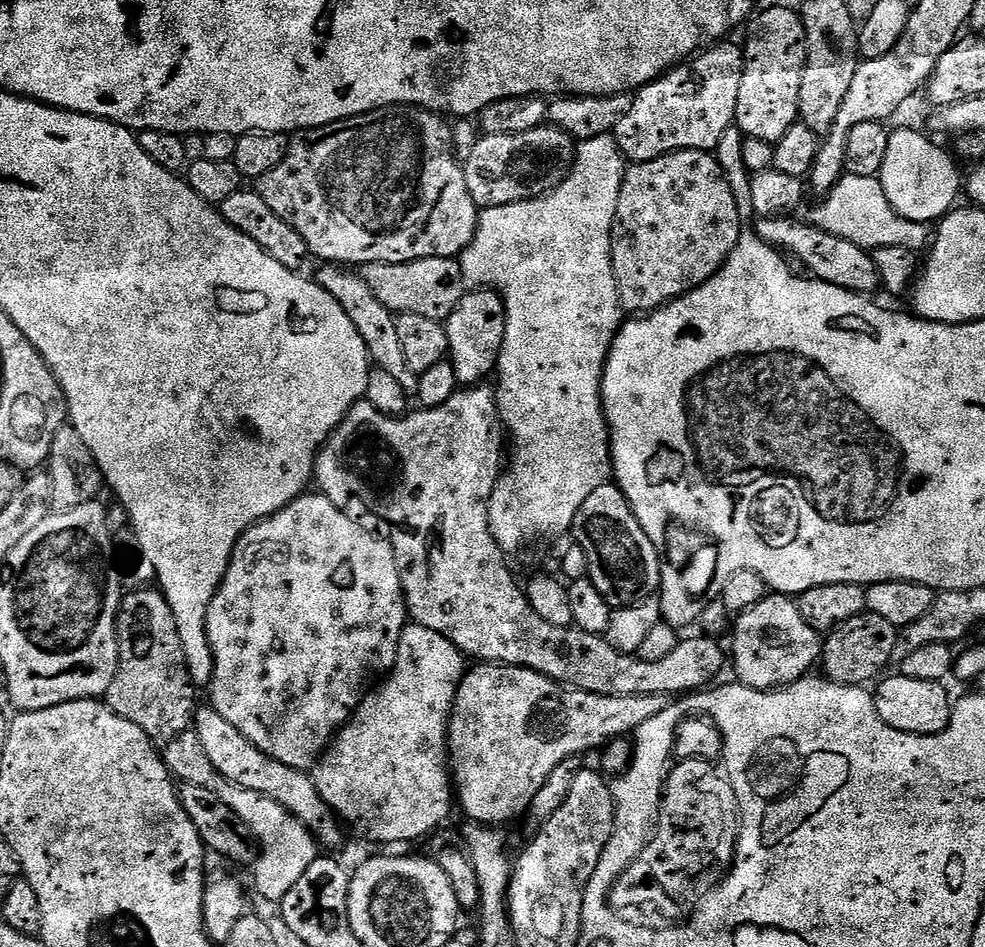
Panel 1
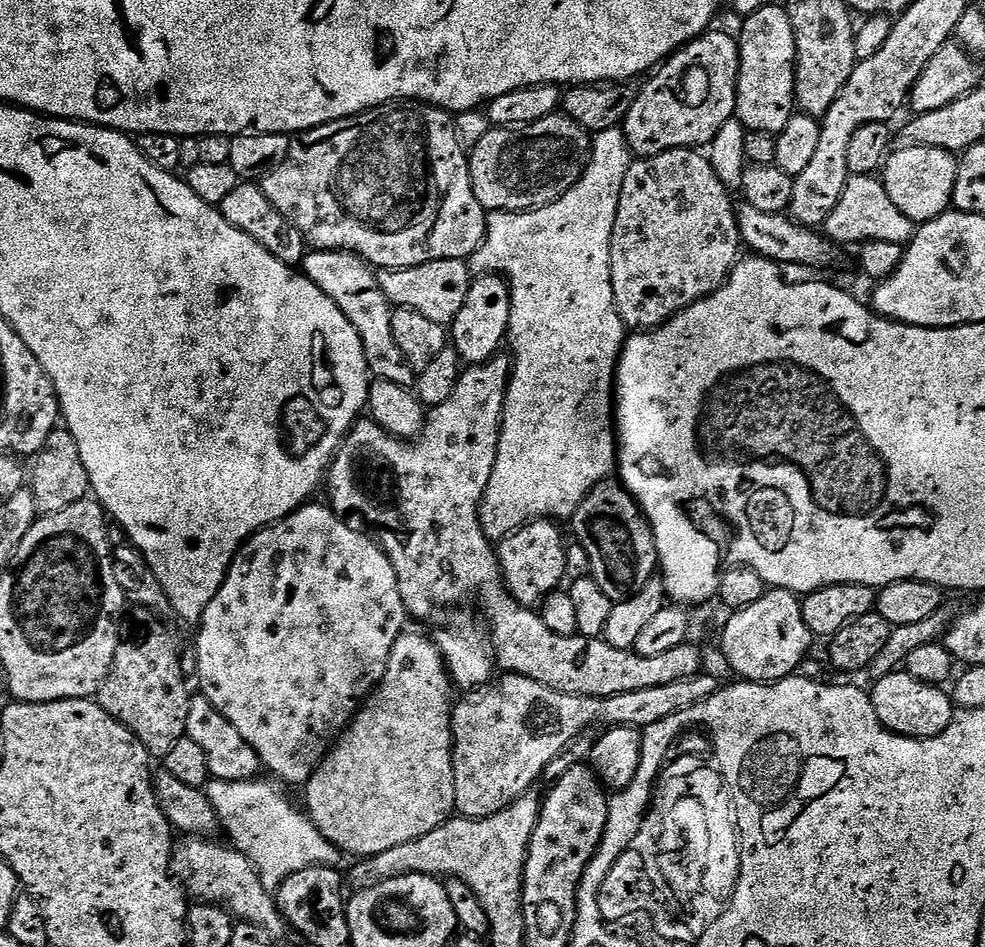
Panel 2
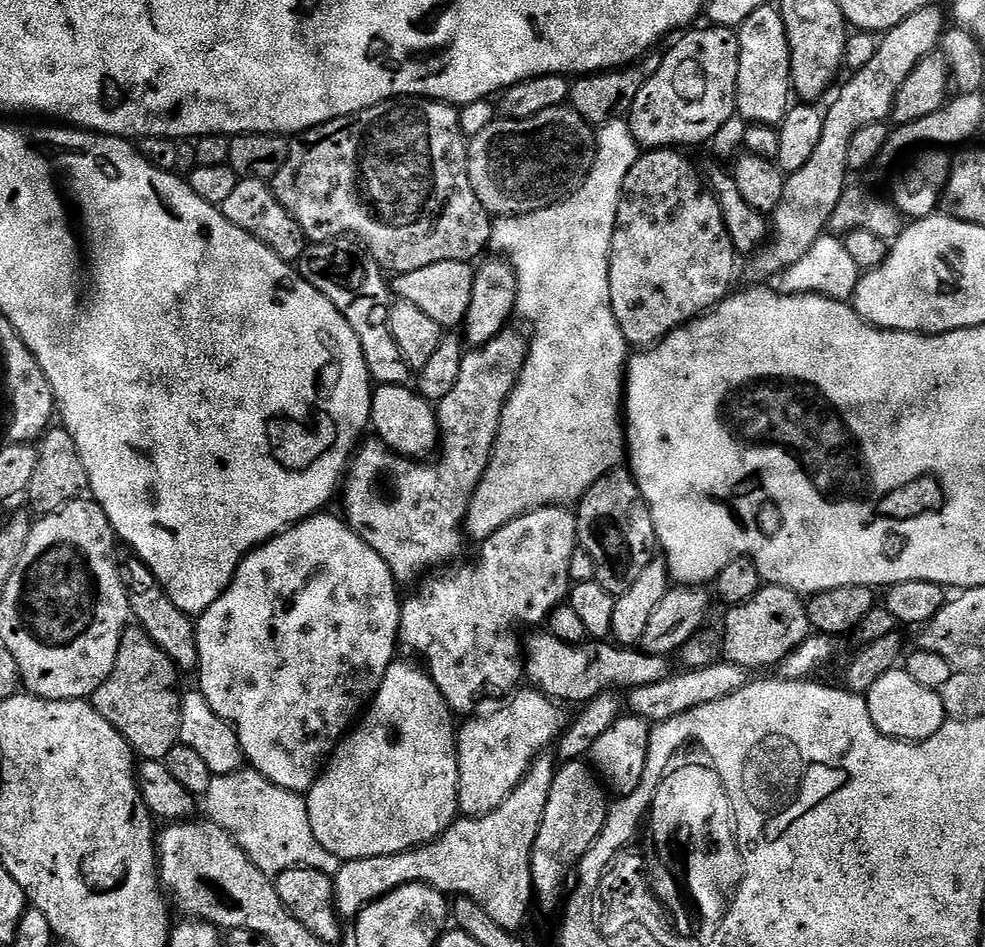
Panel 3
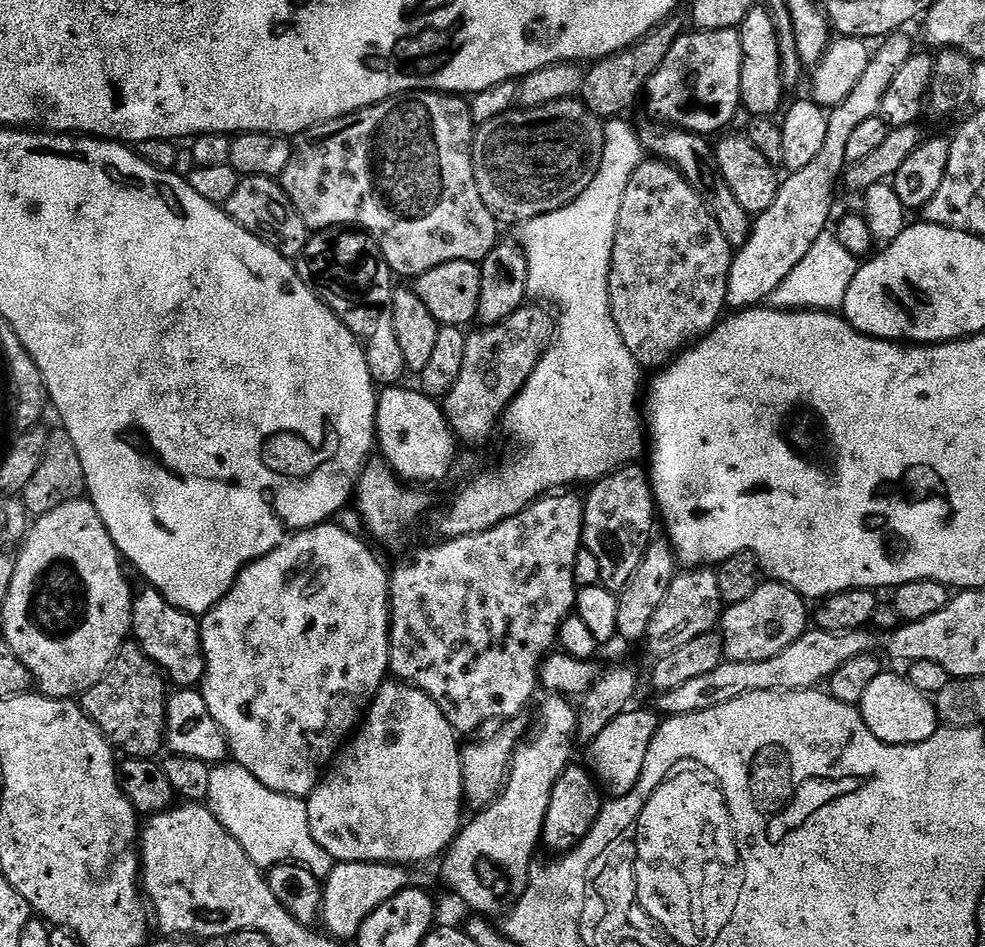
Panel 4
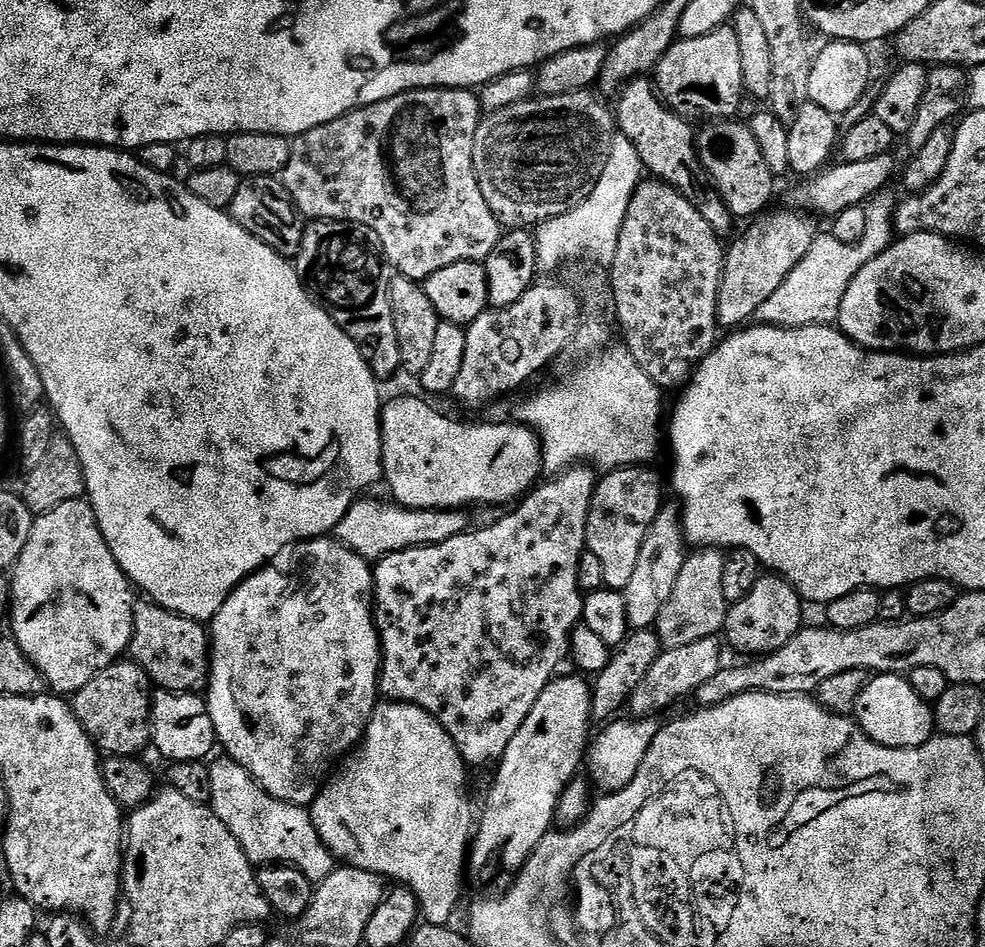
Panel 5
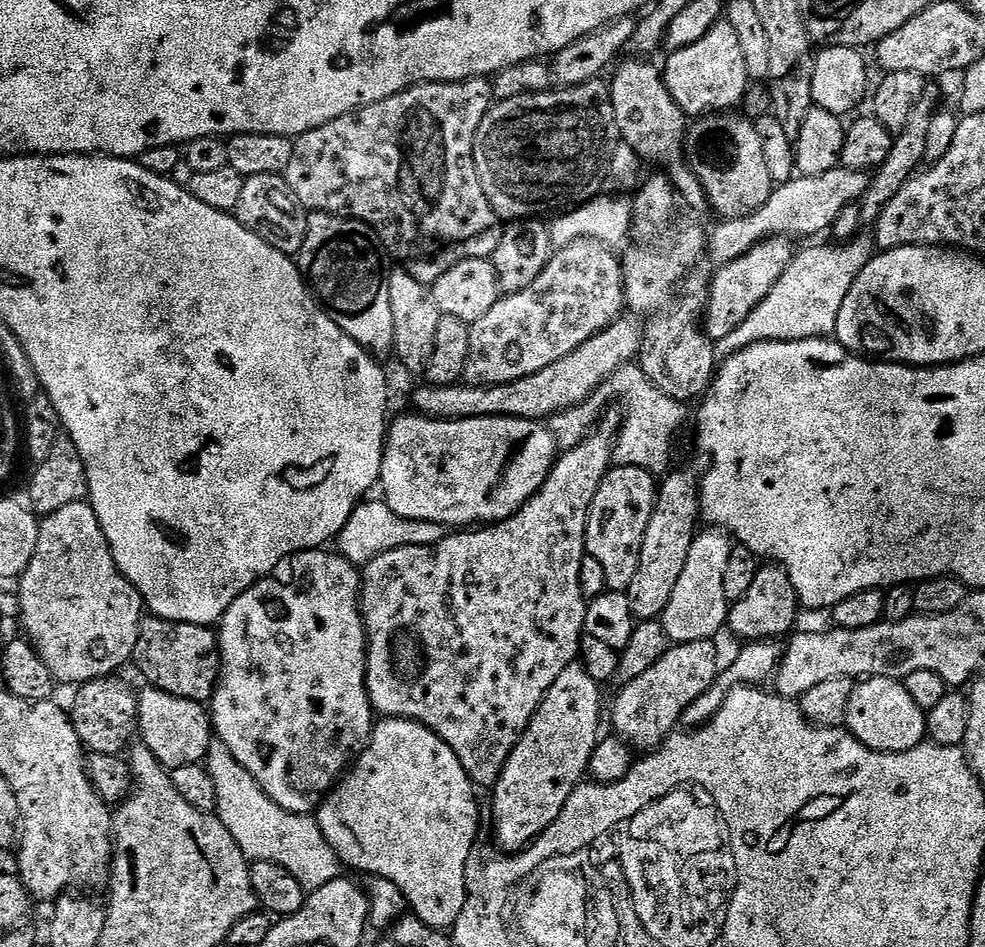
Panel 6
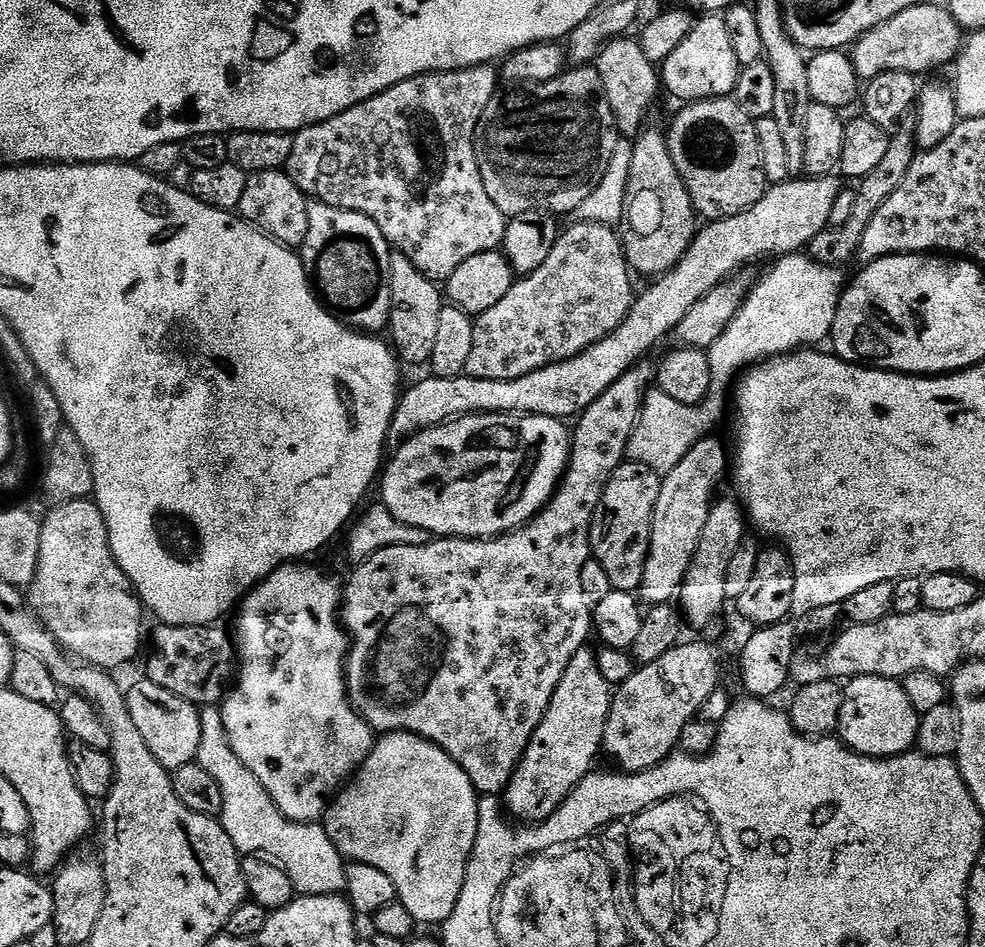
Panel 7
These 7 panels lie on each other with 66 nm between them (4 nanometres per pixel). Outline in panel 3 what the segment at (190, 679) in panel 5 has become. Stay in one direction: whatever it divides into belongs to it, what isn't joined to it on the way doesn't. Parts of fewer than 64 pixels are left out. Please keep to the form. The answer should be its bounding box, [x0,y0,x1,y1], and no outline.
[119,558,200,673]

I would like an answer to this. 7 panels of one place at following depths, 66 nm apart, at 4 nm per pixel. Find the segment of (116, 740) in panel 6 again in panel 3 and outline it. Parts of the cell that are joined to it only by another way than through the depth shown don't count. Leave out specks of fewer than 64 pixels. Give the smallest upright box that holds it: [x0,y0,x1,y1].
[90,626,182,760]

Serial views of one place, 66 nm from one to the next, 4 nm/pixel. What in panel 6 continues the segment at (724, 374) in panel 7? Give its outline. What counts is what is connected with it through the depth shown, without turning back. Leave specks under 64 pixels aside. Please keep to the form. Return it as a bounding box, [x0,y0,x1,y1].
[550,232,876,474]

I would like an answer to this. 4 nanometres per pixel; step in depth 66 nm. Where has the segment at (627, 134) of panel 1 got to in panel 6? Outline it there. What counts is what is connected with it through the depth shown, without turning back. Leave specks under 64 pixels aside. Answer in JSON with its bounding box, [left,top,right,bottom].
[662,22,750,117]

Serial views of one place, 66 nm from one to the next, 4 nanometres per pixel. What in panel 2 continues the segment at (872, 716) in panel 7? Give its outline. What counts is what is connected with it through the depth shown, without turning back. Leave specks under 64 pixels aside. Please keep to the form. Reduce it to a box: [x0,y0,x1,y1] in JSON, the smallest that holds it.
[871,670,954,740]

